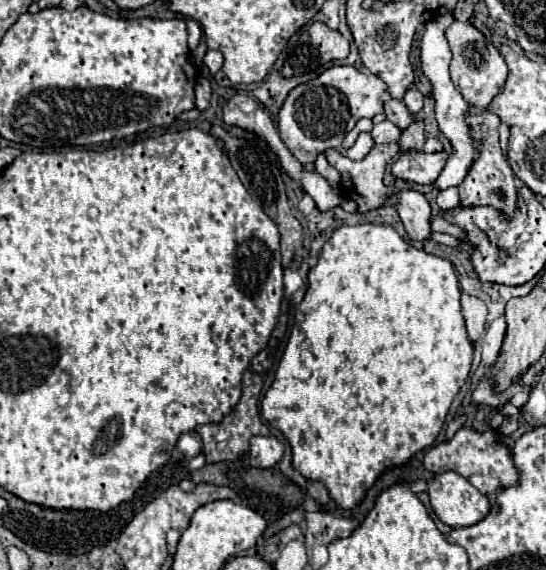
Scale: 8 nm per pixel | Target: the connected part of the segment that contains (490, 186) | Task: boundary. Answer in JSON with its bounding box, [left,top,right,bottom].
[458,110,516,216]

